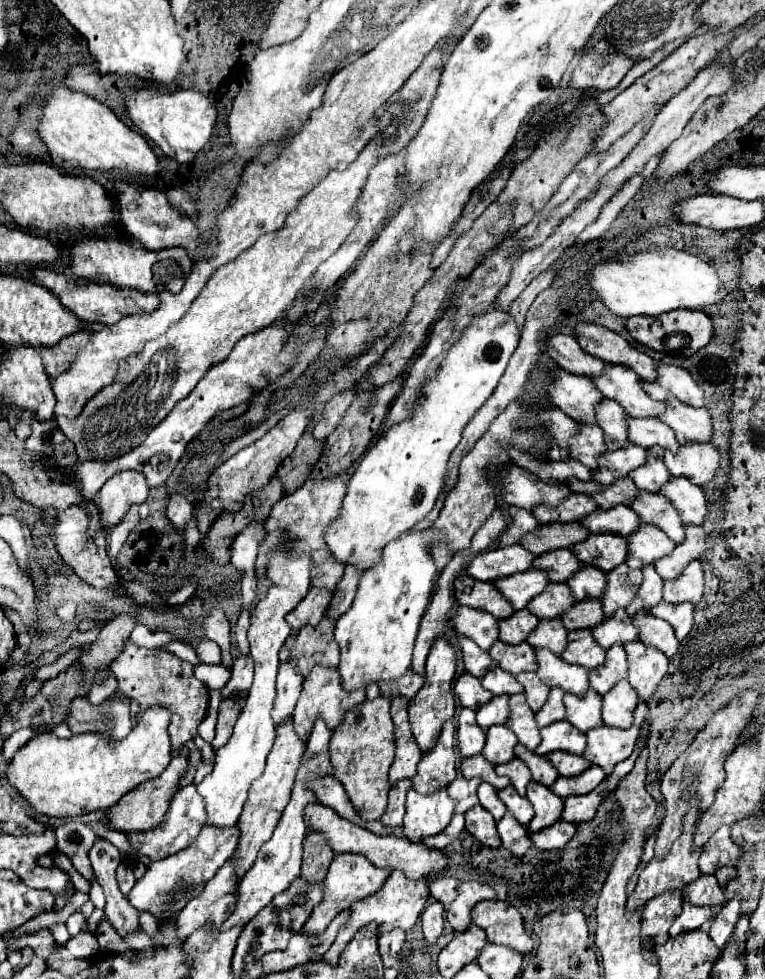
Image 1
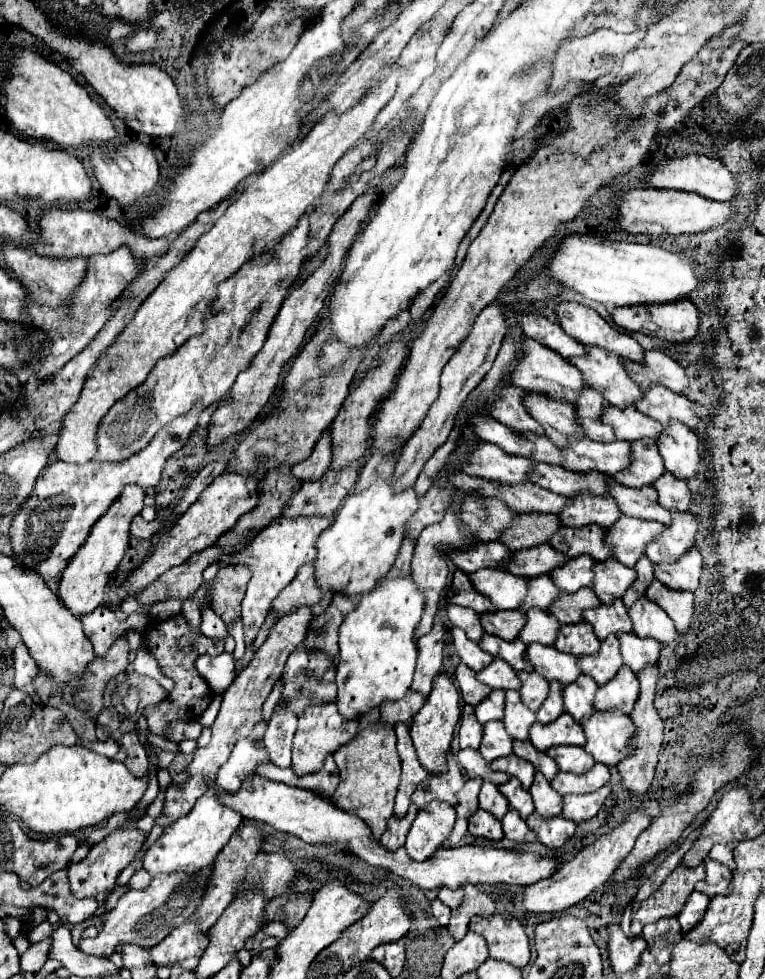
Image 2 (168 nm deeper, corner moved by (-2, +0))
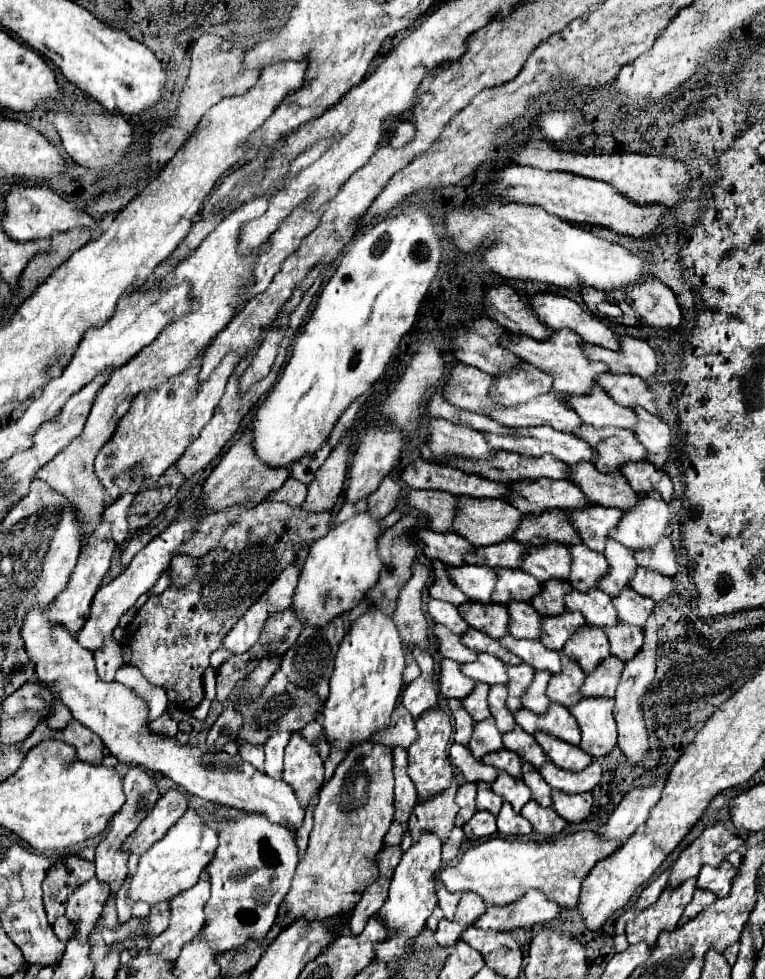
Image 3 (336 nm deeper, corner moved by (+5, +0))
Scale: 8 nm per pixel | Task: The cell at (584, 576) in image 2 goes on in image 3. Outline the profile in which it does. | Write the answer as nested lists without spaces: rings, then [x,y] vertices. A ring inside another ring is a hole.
[[[541,545],[541,549],[529,549],[529,557],[525,557],[525,565],[521,571],[537,577],[537,581],[545,581],[551,577],[569,577],[571,555],[565,545]]]

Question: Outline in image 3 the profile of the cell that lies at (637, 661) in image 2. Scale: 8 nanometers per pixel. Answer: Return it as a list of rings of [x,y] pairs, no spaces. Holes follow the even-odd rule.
[[[619,623],[619,625],[603,629],[603,631],[609,637],[611,655],[619,657],[621,661],[629,661],[631,657],[635,657],[643,645],[643,629],[637,629],[635,625]]]

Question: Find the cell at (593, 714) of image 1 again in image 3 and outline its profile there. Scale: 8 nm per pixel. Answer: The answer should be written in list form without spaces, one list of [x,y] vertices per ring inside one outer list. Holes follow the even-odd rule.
[[[561,651],[561,673],[549,679],[547,697],[569,709],[579,703],[583,681],[585,681],[585,673],[579,669],[577,661],[573,661],[571,657],[565,657],[565,653]]]

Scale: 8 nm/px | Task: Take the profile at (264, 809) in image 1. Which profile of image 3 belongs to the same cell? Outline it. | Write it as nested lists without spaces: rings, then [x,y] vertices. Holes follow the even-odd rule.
[[[207,871],[201,873],[197,885],[193,889],[187,889],[173,897],[169,903],[171,907],[171,921],[169,927],[157,935],[149,943],[149,953],[159,953],[165,957],[165,961],[175,961],[179,957],[179,951],[185,943],[189,943],[205,923],[205,913],[203,907],[209,899],[209,875]]]

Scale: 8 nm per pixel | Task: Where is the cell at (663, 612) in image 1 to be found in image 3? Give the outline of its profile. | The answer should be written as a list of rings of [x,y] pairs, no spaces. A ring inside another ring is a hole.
[[[637,569],[633,575],[633,581],[629,581],[629,587],[633,587],[639,595],[649,597],[653,601],[661,601],[669,593],[673,593],[675,581],[671,577],[661,577],[661,573],[653,573],[649,569]]]

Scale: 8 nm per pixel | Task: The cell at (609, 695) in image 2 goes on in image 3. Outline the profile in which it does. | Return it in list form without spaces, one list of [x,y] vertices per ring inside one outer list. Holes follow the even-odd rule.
[[[609,655],[593,673],[585,677],[585,685],[581,685],[583,697],[615,697],[615,687],[623,673],[623,661]]]

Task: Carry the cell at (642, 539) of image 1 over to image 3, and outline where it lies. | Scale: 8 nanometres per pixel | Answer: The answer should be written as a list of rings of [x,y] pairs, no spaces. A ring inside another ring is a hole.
[[[589,503],[589,509],[581,509],[581,513],[569,513],[569,521],[577,525],[577,533],[581,533],[583,545],[603,553],[609,529],[619,523],[621,515],[621,509]]]

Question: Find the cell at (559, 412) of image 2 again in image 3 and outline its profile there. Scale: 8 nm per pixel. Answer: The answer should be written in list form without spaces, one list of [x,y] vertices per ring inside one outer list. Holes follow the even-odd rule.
[[[517,365],[509,377],[495,377],[497,385],[493,385],[493,401],[497,405],[523,403],[531,397],[543,395],[551,391],[553,379],[547,373],[541,373],[533,365]]]

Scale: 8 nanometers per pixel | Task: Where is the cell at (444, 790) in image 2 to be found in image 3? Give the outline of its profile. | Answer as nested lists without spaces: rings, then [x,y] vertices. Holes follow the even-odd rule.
[[[453,781],[453,787],[449,787],[443,795],[417,803],[417,807],[409,817],[409,833],[413,841],[417,841],[421,833],[435,833],[443,843],[449,839],[455,815],[459,811],[457,803],[453,801],[455,791],[457,783]]]

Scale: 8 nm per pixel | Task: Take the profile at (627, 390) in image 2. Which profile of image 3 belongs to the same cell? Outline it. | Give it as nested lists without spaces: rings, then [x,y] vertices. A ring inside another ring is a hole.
[[[569,329],[553,331],[549,341],[535,341],[525,335],[513,335],[513,341],[509,341],[509,349],[517,353],[517,357],[525,357],[527,363],[535,365],[543,373],[549,373],[553,377],[553,389],[557,393],[585,393],[593,383],[595,377],[603,371],[607,371],[607,365],[593,363],[583,355],[583,349],[579,347],[581,337]]]

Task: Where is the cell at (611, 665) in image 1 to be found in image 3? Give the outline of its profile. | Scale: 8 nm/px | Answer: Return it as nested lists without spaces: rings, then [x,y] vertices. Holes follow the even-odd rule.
[[[583,625],[563,647],[569,657],[575,657],[585,673],[591,673],[605,657],[609,657],[609,641],[601,629]]]

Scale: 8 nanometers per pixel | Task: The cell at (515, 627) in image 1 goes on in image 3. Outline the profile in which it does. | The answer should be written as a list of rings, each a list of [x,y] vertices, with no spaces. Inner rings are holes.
[[[465,601],[465,605],[459,605],[457,609],[469,627],[493,639],[501,639],[503,635],[507,635],[509,613],[505,605],[497,605],[497,603],[481,605],[481,601]]]

